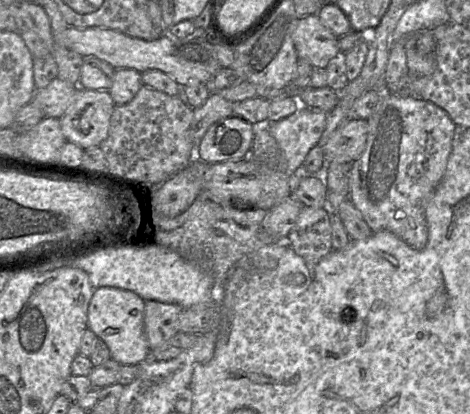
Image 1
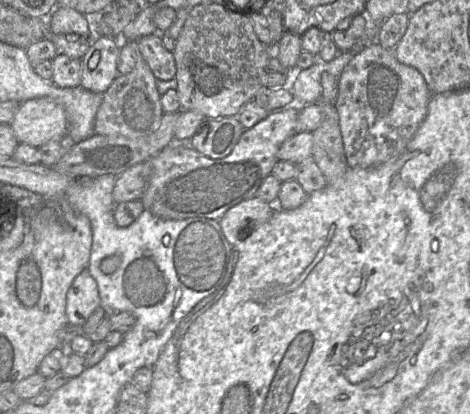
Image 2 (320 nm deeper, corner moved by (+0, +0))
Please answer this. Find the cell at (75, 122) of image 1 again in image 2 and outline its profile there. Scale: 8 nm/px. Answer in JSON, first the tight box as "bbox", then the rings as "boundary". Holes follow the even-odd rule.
{"bbox":[10,98,68,148],"boundary":[[[33,98],[22,102],[10,126],[19,143],[35,148],[68,135],[65,110],[48,98]]]}

